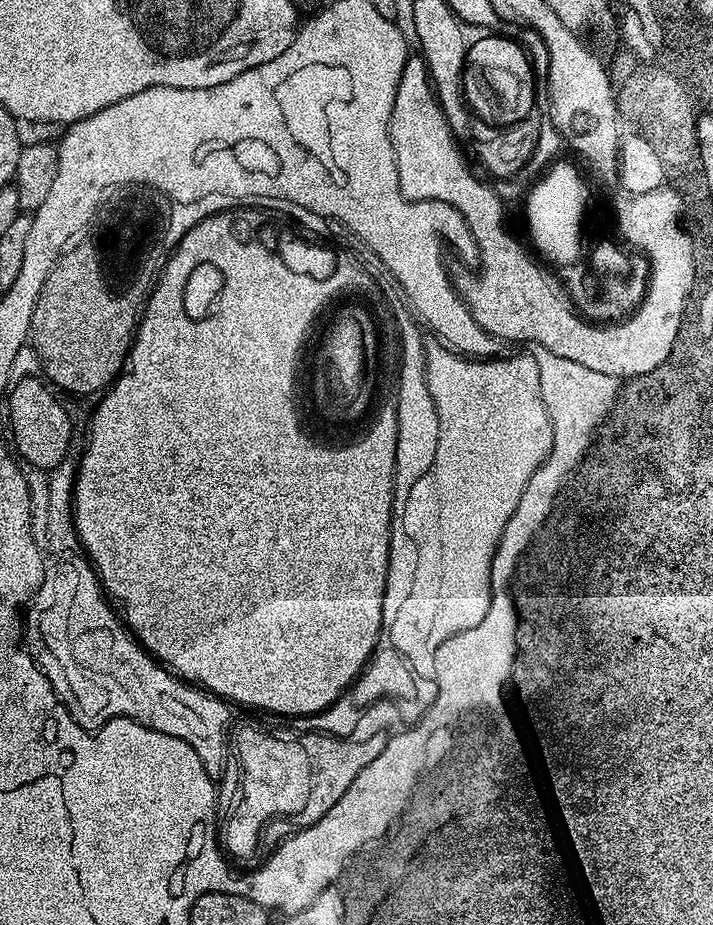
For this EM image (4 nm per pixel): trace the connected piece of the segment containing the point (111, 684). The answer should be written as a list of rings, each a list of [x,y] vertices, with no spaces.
[[[64,560],[64,564],[56,564],[56,568],[48,572],[48,581],[43,591],[32,597],[26,612],[26,636],[32,639],[33,653],[45,652],[48,655],[48,661],[43,661],[42,667],[60,703],[72,715],[74,722],[78,722],[78,726],[90,733],[95,733],[109,720],[123,718],[136,720],[143,728],[151,728],[153,732],[170,734],[191,746],[208,773],[214,778],[220,778],[224,772],[224,763],[230,760],[230,744],[224,741],[230,736],[229,705],[221,697],[185,682],[167,667],[157,663],[133,639],[121,617],[114,608],[112,613],[111,607],[113,605],[106,599],[96,569],[91,563],[80,564],[80,560]]]

